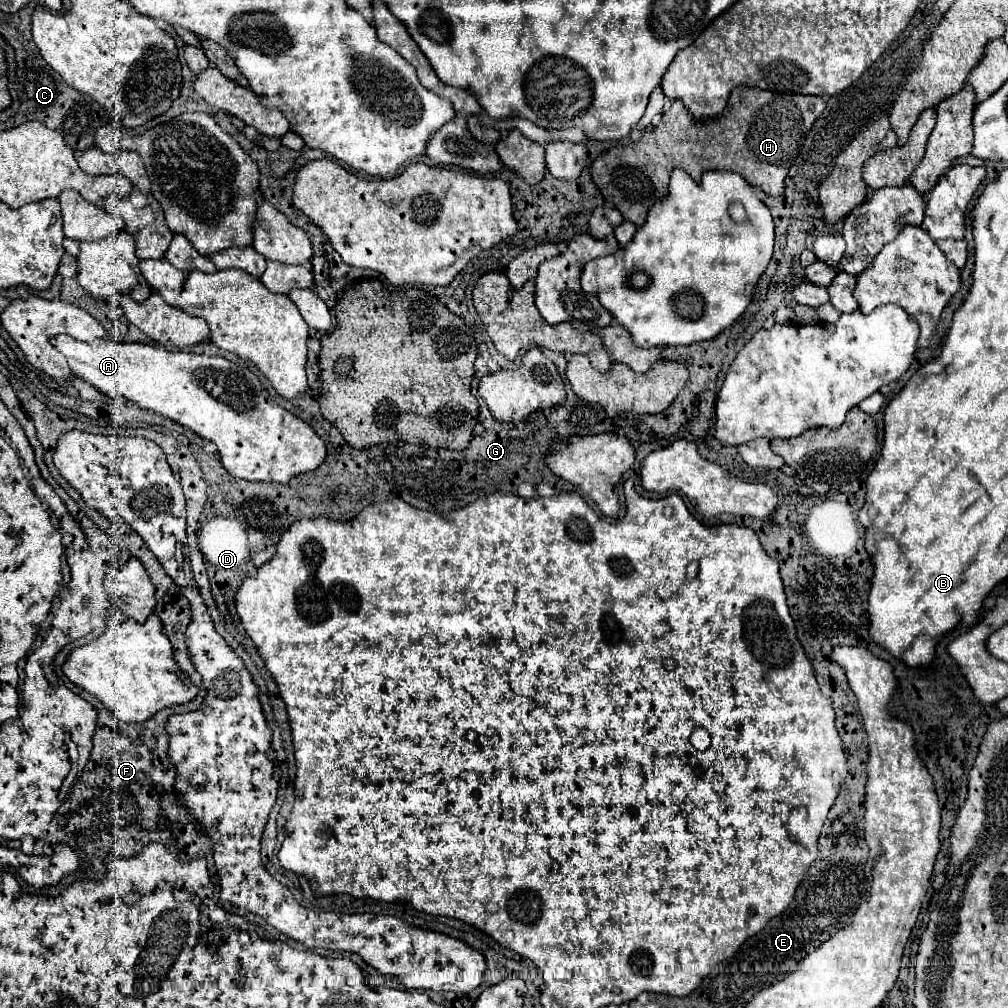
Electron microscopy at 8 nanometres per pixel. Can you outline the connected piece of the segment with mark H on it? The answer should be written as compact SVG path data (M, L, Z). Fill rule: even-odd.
M739 86L731 92L729 106L719 118L701 122L681 110L681 114L655 126L649 132L649 140L603 152L593 162L591 174L605 200L619 208L623 218L635 226L641 226L649 208L667 196L669 176L675 168L685 170L695 182L707 170L733 170L765 194L781 196L785 176L801 152L807 132L823 110L825 102L819 96L757 92L757 88Z

